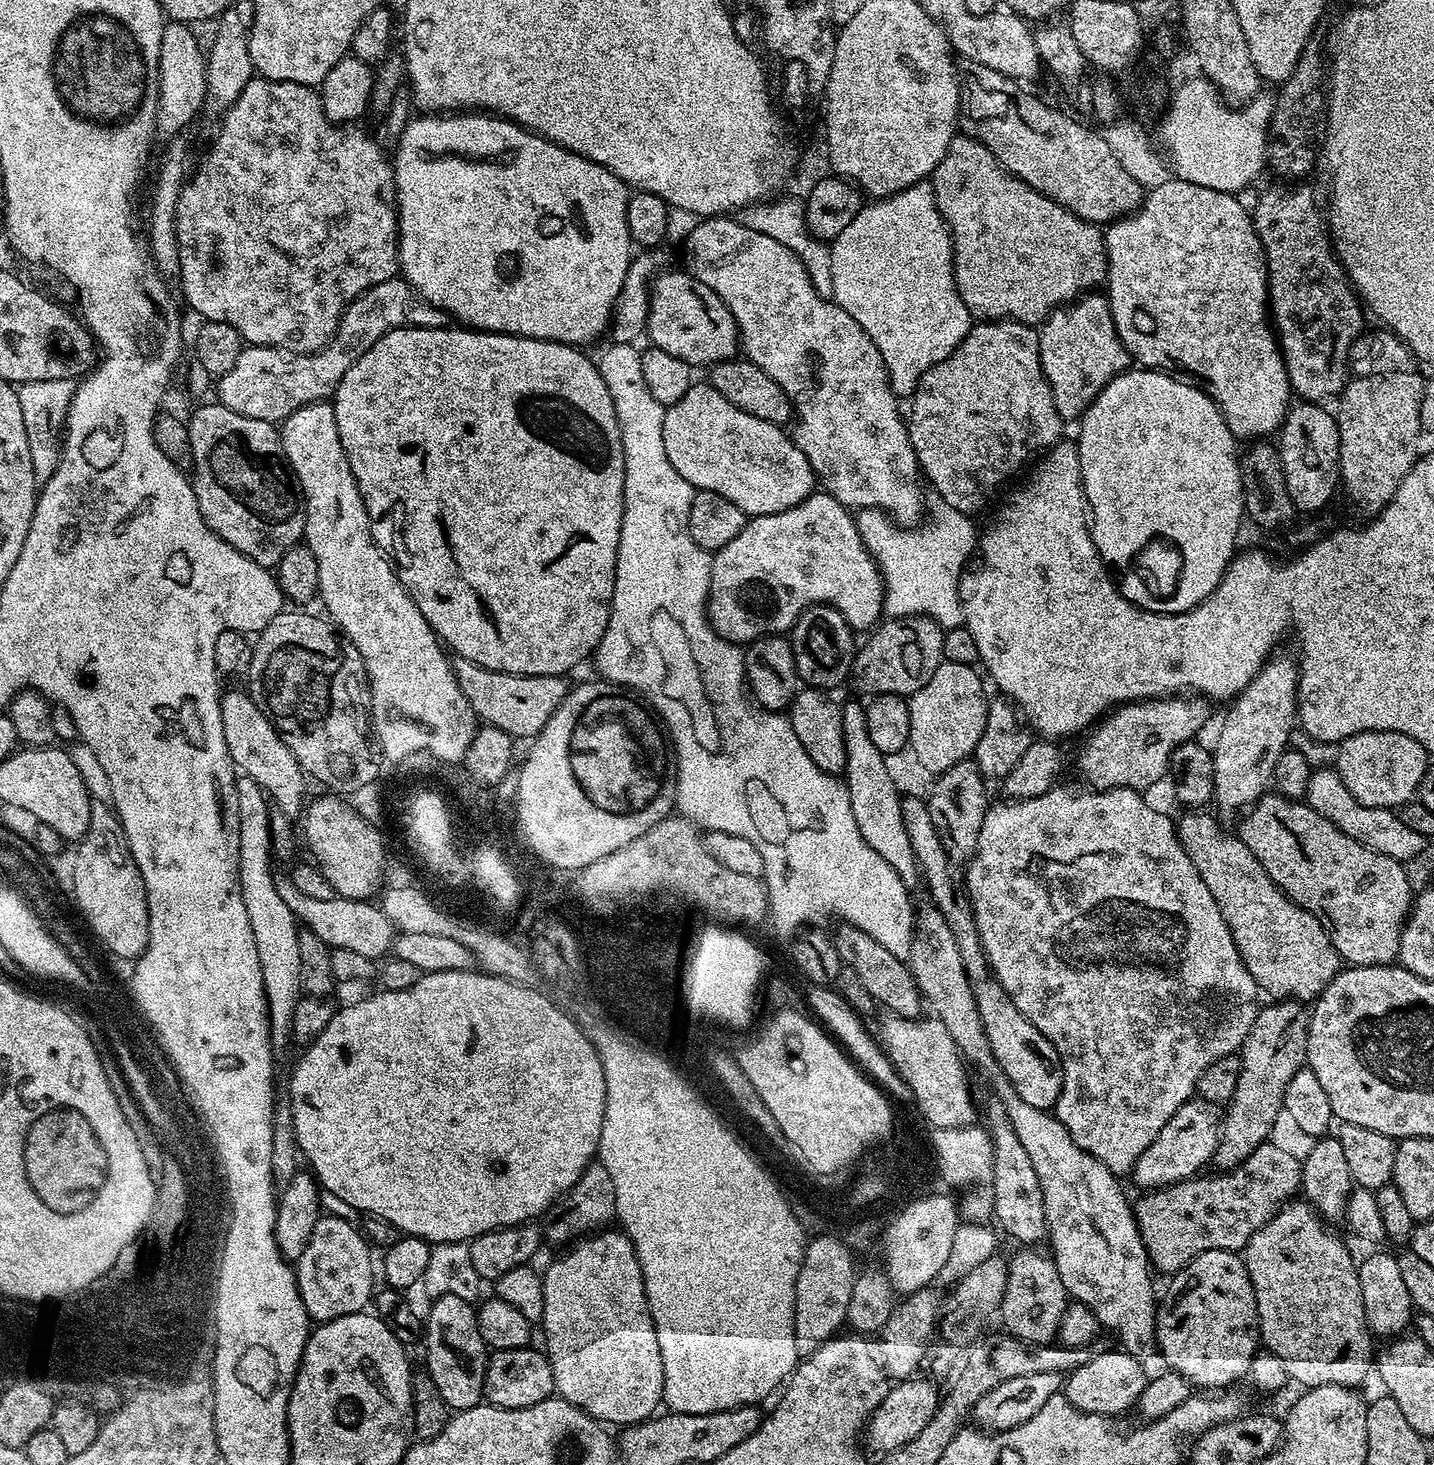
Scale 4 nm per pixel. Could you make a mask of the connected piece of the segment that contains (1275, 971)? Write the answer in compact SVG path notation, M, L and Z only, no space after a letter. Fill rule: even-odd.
M1188 810L1178 820L1178 835L1181 846L1186 850L1190 862L1202 874L1202 882L1210 886L1210 894L1214 894L1214 902L1218 902L1218 910L1222 910L1222 918L1230 926L1230 934L1238 946L1244 965L1254 978L1257 989L1261 993L1269 992L1269 997L1277 1001L1295 1000L1297 1002L1315 1001L1326 990L1336 973L1341 971L1342 961L1336 948L1330 942L1328 931L1321 926L1313 912L1299 908L1286 893L1262 870L1262 862L1254 858L1250 846L1241 842L1239 835L1223 832L1220 824L1204 810Z

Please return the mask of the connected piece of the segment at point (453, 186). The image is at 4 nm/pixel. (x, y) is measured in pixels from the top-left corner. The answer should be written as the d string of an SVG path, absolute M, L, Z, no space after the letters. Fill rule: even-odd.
M468 110L463 114L420 114L412 118L402 132L401 140L394 151L394 171L396 174L396 230L398 239L396 245L400 251L399 275L408 281L408 285L415 290L420 297L434 306L438 306L443 312L448 313L453 321L481 332L502 332L506 336L525 336L535 340L553 340L559 344L570 344L573 346L585 346L591 340L596 340L600 335L609 331L612 322L612 313L616 307L616 299L620 296L622 286L626 282L626 270L634 259L634 245L632 235L626 222L626 210L628 209L628 198L630 189L623 180L619 180L611 170L596 164L593 160L582 158L554 142L550 142L544 136L538 136L527 128L521 128L514 120L501 118L495 114L481 114L476 110Z

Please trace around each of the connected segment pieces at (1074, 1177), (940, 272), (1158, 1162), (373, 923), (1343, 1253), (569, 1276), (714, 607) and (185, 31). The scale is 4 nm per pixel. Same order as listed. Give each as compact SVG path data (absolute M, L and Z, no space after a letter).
M928 902L925 903L924 909L917 911L914 916L914 931L912 934L912 945L910 946L910 954L906 961L909 971L912 972L913 978L916 980L916 985L920 989L921 997L933 1008L935 1019L941 1020L946 1026L946 1030L950 1030L950 1038L954 1038L954 1042L960 1047L960 1054L964 1057L965 1061L969 1065L974 1064L978 1071L985 1076L986 1079L992 1083L995 1099L999 1100L1002 1106L1005 1107L1006 1114L1009 1115L1010 1125L1014 1128L1015 1134L1018 1139L1022 1142L1023 1149L1026 1150L1030 1156L1031 1165L1034 1166L1034 1173L1038 1176L1038 1182L1041 1183L1042 1188L1042 1199L1045 1203L1045 1222L1047 1224L1047 1239L1052 1240L1052 1249L1050 1249L1050 1255L1056 1262L1056 1268L1060 1271L1060 1277L1062 1282L1066 1286L1069 1297L1075 1303L1085 1304L1090 1311L1096 1315L1097 1325L1103 1326L1109 1333L1113 1333L1122 1345L1123 1351L1130 1353L1131 1356L1143 1357L1144 1344L1151 1345L1153 1343L1156 1334L1156 1310L1158 1307L1158 1301L1156 1296L1152 1293L1152 1280L1148 1277L1150 1273L1150 1261L1148 1258L1148 1251L1144 1248L1144 1243L1140 1237L1140 1231L1136 1225L1136 1218L1134 1215L1133 1205L1128 1204L1128 1196L1124 1193L1124 1188L1120 1185L1121 1181L1111 1170L1101 1162L1098 1158L1094 1158L1086 1150L1082 1150L1076 1144L1076 1139L1072 1137L1070 1128L1057 1120L1055 1115L1051 1111L1043 1112L1038 1110L1034 1106L1030 1106L1027 1102L1022 1102L1022 1098L1018 1098L1018 1090L1014 1090L1014 1086L1010 1086L1010 1078L1006 1078L1006 1074L1002 1070L1002 1066L998 1066L998 1058L994 1058L994 1054L990 1050L990 1042L986 1038L986 1030L982 1026L980 1021L980 1015L978 1014L978 1006L974 1002L974 994L970 990L970 982L966 978L966 970L962 966L962 958L958 954L958 946L954 942L954 934L950 934L950 926L946 926L946 918L942 918L942 914L937 910L936 905Z
M919 180L918 183L893 196L876 198L865 203L859 214L850 222L850 226L846 226L846 230L842 230L842 234L838 234L835 240L831 241L830 247L833 258L832 300L839 308L846 310L846 314L850 314L850 318L854 318L854 322L858 322L858 326L862 326L862 330L866 330L866 334L870 334L870 336L888 336L888 362L885 364L888 371L888 381L897 397L911 397L912 392L922 378L922 374L926 374L926 370L930 370L930 366L942 362L942 358L946 358L951 354L962 342L962 338L966 338L966 334L974 323L974 318L968 313L968 307L964 305L956 289L956 279L952 269L952 233L948 231L947 226L944 225L944 220L940 216L931 183L928 180Z
M1193 1098L1183 1104L1159 1131L1158 1137L1136 1160L1132 1178L1142 1190L1155 1190L1191 1179L1197 1175L1216 1155L1220 1141L1222 1114L1215 1104Z
M279 868L273 869L271 873L278 898L286 903L303 927L314 932L328 947L357 951L373 960L389 953L394 939L394 927L381 907L375 907L371 901L342 899L337 896L330 899L313 898L298 890L291 875L283 874Z
M1296 1203L1285 1204L1262 1230L1253 1234L1242 1250L1244 1265L1254 1286L1260 1338L1267 1351L1278 1354L1278 1358L1286 1362L1289 1381L1304 1384L1300 1386L1341 1384L1356 1390L1374 1368L1374 1334L1366 1322L1358 1264L1355 1259L1352 1261L1347 1246L1328 1229L1331 1227L1311 1204Z
M601 1230L595 1234L589 1234L573 1243L567 1249L565 1256L560 1256L548 1269L543 1269L544 1277L544 1318L542 1327L544 1327L544 1340L548 1343L546 1355L556 1383L555 1391L559 1399L570 1402L578 1406L586 1414L590 1414L596 1420L605 1425L620 1424L619 1426L631 1426L639 1424L651 1417L657 1411L656 1407L661 1407L662 1397L664 1395L664 1367L662 1366L662 1350L658 1348L658 1334L650 1314L650 1306L646 1298L646 1286L644 1285L644 1275L642 1266L638 1262L638 1254L634 1250L632 1240L624 1235L623 1231Z
M823 490L813 491L811 496L806 497L801 504L794 506L790 510L782 510L778 514L751 517L738 534L738 538L733 538L731 542L726 542L726 546L722 546L714 553L706 611L708 613L708 623L711 624L713 630L722 639L730 640L734 644L744 646L763 636L775 636L777 634L787 633L792 625L796 623L796 619L800 616L800 613L811 608L814 604L830 604L832 607L837 608L842 614L842 618L846 618L846 622L853 630L868 627L868 629L871 629L881 619L884 612L884 580L880 576L880 568L876 565L875 560L872 559L872 555L866 550L866 546L858 534L858 526L856 525L853 513Z
M168 22L164 25L162 34L162 50L158 58L158 78L160 79L160 105L156 111L156 130L164 138L171 138L181 135L183 129L195 118L201 115L204 106L204 95L206 94L206 74L204 66L206 63L206 52L196 41L196 36L191 32L189 25L184 22Z

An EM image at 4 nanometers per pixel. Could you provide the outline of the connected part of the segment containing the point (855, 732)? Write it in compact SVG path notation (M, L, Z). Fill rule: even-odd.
M854 700L841 705L843 714L843 742L846 746L846 766L843 770L844 785L850 794L850 806L854 822L861 831L862 838L872 850L877 851L887 864L902 878L908 889L919 885L919 864L914 858L913 847L910 846L909 835L902 822L902 796L894 786L885 767L884 753L870 741L866 710L863 703Z

